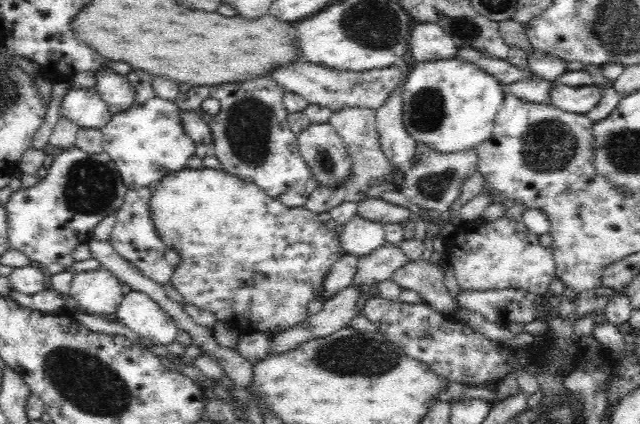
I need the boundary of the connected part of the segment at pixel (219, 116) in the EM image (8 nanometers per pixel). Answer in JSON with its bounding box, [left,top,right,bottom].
[174,77,319,207]

